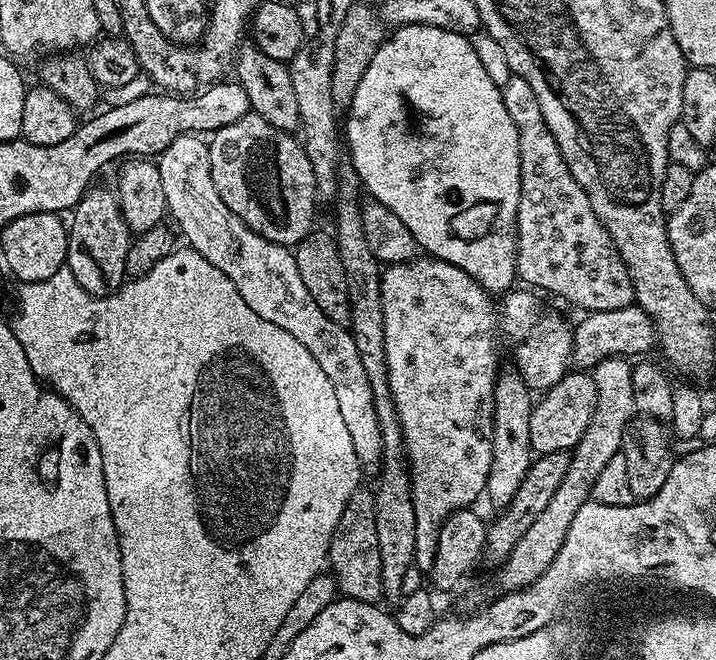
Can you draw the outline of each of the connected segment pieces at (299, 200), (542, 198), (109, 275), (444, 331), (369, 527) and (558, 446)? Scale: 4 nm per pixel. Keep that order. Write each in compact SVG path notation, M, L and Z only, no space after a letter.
M242 114L238 122L211 133L207 141L210 154L210 174L218 194L250 230L275 244L295 246L313 231L316 220L316 196L318 189L310 158L306 158L304 145L295 135L279 132L266 118L255 114Z
M509 75L507 79L508 81L503 81L502 84L504 105L506 114L510 114L518 130L520 155L520 201L516 215L517 277L528 283L525 285L541 293L553 292L554 295L561 296L566 303L573 304L576 308L584 308L585 313L622 310L630 306L636 299L636 291L628 268L613 246L610 234L594 214L590 206L590 198L586 198L582 186L578 186L574 174L570 174L560 153L558 142L554 134L550 134L546 118L542 118L542 106L538 106L538 98L534 98L534 90L530 87L530 82L526 82L526 78L514 75Z
M89 187L84 197L71 209L68 224L68 258L66 266L74 274L78 286L86 290L91 296L110 296L120 291L126 283L126 254L130 250L134 239L128 224L124 220L124 211L120 209L120 197L108 188Z
M417 258L405 264L390 264L381 275L382 317L385 323L386 366L389 368L390 394L397 407L401 430L404 435L407 461L412 478L412 497L414 498L414 565L421 572L431 573L434 566L434 554L438 546L438 534L453 512L467 509L476 499L485 495L492 461L492 395L496 385L496 304L493 297L470 274L458 270L445 260L435 258Z
M364 486L357 488L356 493L350 498L350 502L346 502L346 510L342 510L342 518L338 518L338 526L334 530L332 541L328 544L326 564L331 575L336 578L337 589L347 599L374 604L384 596L384 587L382 586L382 558L378 554L378 529L374 523L376 497L369 489L367 492L366 488Z
M570 370L553 388L547 389L544 396L535 401L530 414L530 446L533 453L545 456L555 452L568 452L586 434L590 418L594 418L598 390L591 375L584 370Z

